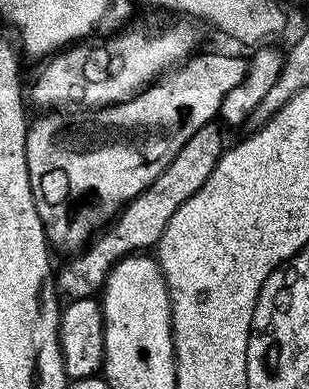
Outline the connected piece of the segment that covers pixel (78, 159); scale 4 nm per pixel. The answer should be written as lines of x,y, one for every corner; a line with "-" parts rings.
202,54
191,55
185,63
167,71
130,99
83,110
78,113
82,115
74,115
71,119
65,119
62,113
42,113
35,123
33,120
27,126
26,164
30,184
47,240
57,250
59,247
62,251
70,251
66,253
74,253
85,248
107,220
117,216
127,203
148,189
148,185
168,169
172,157
184,149
184,141
188,141
196,129
215,122
226,94
244,81
247,60
237,59
234,55

